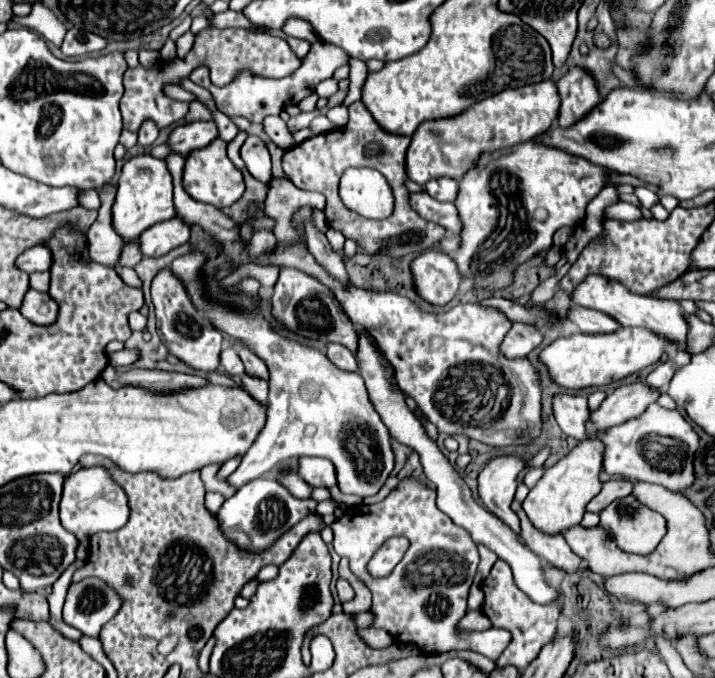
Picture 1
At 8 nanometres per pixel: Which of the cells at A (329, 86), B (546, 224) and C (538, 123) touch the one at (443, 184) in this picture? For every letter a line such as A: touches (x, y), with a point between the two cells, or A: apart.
A: apart
B: touches (457, 191)
C: touches (442, 177)

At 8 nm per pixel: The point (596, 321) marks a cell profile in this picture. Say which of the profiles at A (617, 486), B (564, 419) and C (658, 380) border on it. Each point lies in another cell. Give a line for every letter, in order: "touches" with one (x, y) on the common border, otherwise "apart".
A: apart
B: apart
C: apart

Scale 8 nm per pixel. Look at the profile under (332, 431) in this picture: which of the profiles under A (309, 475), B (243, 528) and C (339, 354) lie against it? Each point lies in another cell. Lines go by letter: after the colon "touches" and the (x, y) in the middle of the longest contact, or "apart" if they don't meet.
A: touches (327, 459)
B: touches (251, 480)
C: touches (336, 365)

